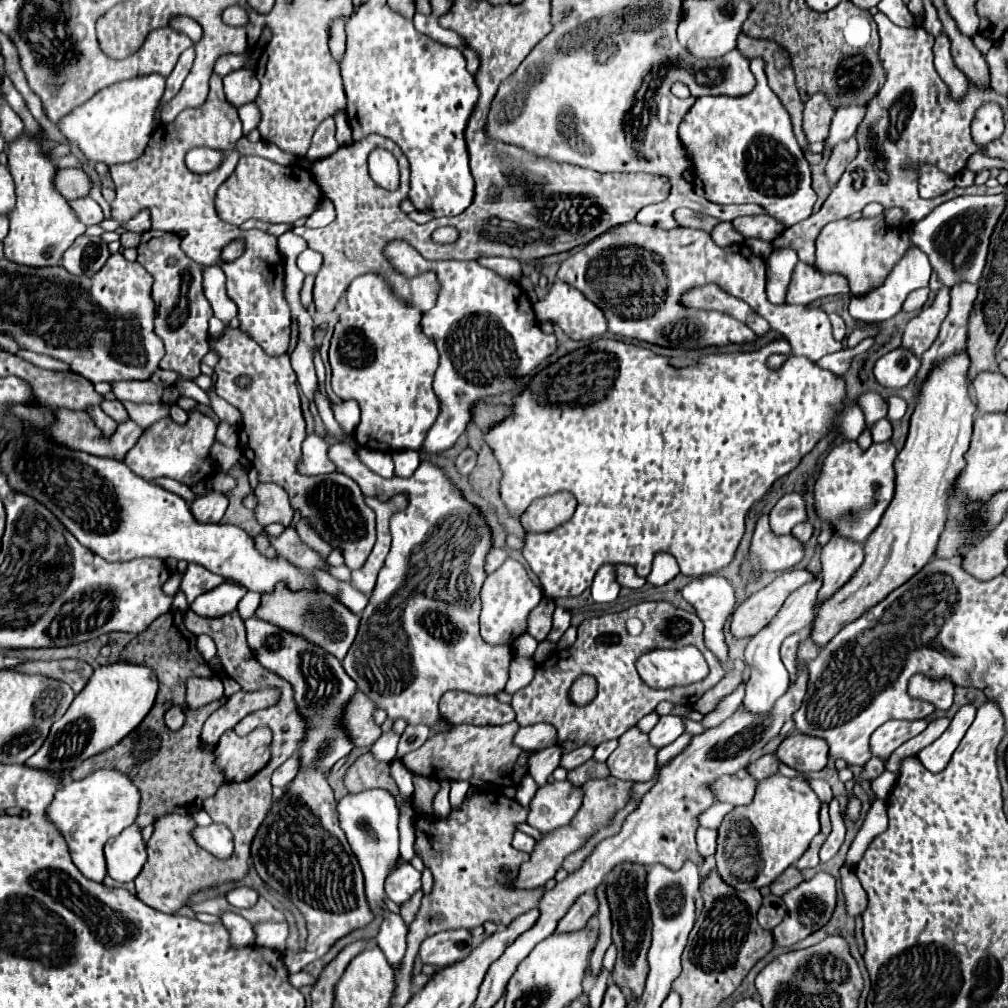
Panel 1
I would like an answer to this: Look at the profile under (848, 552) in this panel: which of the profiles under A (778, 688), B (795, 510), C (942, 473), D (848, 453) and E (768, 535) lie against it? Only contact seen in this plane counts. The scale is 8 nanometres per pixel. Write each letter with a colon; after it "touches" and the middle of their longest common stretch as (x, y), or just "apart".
A: touches (821, 586)
B: apart
C: touches (849, 577)
D: touches (849, 537)
E: apart

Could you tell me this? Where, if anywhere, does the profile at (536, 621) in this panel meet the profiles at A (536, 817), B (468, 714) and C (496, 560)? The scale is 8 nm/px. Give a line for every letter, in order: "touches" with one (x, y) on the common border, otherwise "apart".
A: apart
B: apart
C: apart

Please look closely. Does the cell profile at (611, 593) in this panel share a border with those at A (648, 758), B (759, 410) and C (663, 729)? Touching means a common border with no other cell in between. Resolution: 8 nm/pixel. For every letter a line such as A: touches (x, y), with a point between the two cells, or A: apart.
A: apart
B: touches (598, 568)
C: apart

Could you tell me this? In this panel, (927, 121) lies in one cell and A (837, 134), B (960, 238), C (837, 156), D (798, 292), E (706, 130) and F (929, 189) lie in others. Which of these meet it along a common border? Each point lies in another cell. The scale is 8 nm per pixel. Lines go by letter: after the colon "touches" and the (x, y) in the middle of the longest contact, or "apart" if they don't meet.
A: touches (862, 120)
B: touches (957, 196)
C: touches (849, 161)
D: touches (806, 263)
E: touches (800, 220)
F: touches (918, 188)

